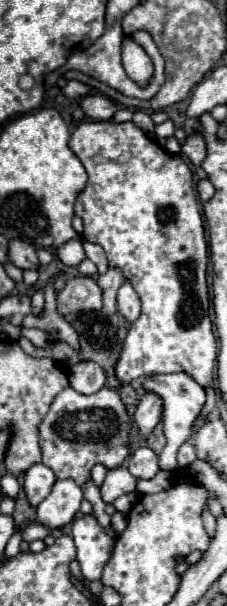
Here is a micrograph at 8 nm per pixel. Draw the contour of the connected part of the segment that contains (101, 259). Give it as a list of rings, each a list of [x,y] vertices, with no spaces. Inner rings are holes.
[[[85,242],[83,246],[85,246],[85,254],[87,254],[87,258],[89,258],[91,262],[97,264],[99,274],[105,274],[109,266],[107,266],[107,260],[105,260],[105,252],[103,252],[103,248],[101,248],[99,244],[91,244],[91,242]]]

